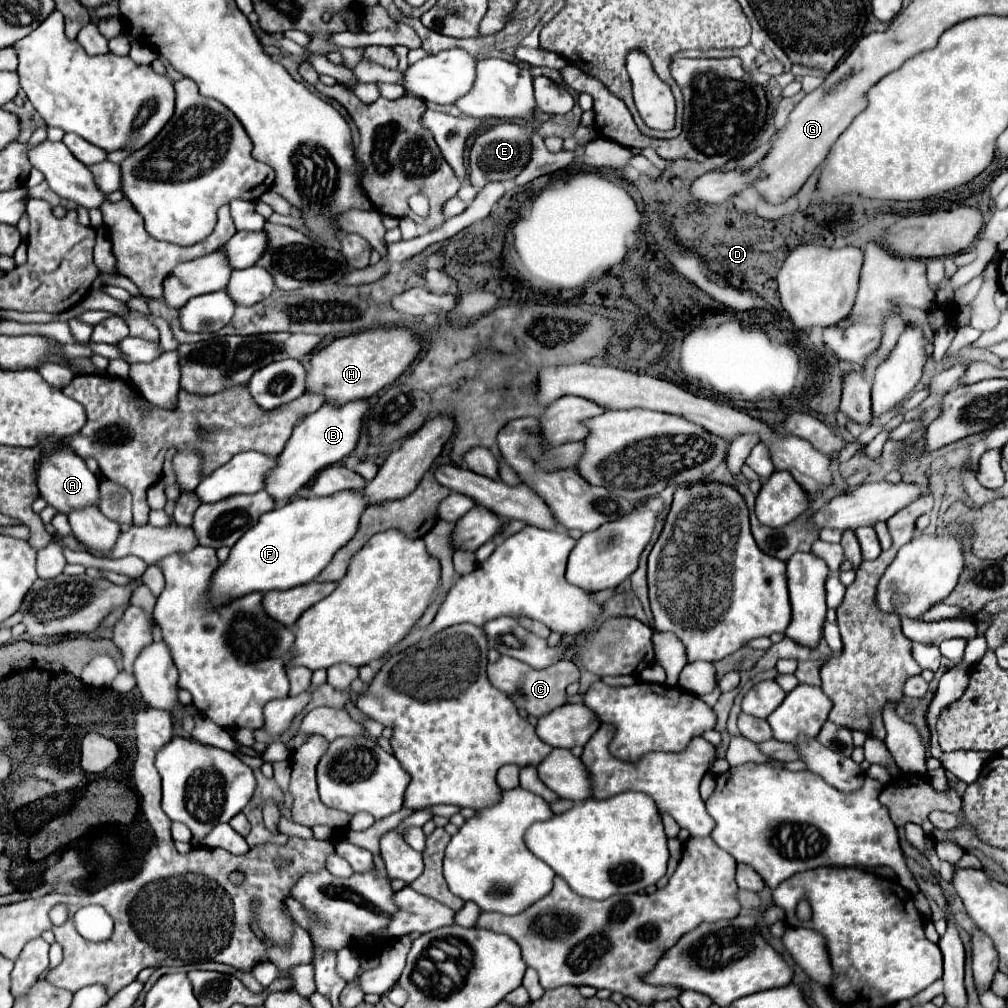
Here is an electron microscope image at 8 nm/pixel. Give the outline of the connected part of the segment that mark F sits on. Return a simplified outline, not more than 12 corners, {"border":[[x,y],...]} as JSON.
{"border":[[363,491],[293,499],[251,527],[211,601],[313,581],[357,533]]}

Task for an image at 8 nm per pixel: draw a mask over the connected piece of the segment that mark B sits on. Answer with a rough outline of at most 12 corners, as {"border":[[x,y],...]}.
{"border":[[367,399],[323,403],[293,431],[265,491],[287,501],[359,441]]}

